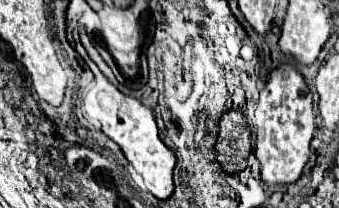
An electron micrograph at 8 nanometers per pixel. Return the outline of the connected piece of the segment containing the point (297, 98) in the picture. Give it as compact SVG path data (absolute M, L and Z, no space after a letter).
M279 64L271 70L255 108L255 130L255 156L261 162L261 180L265 184L297 182L309 160L315 112L311 104L311 90L295 66Z

